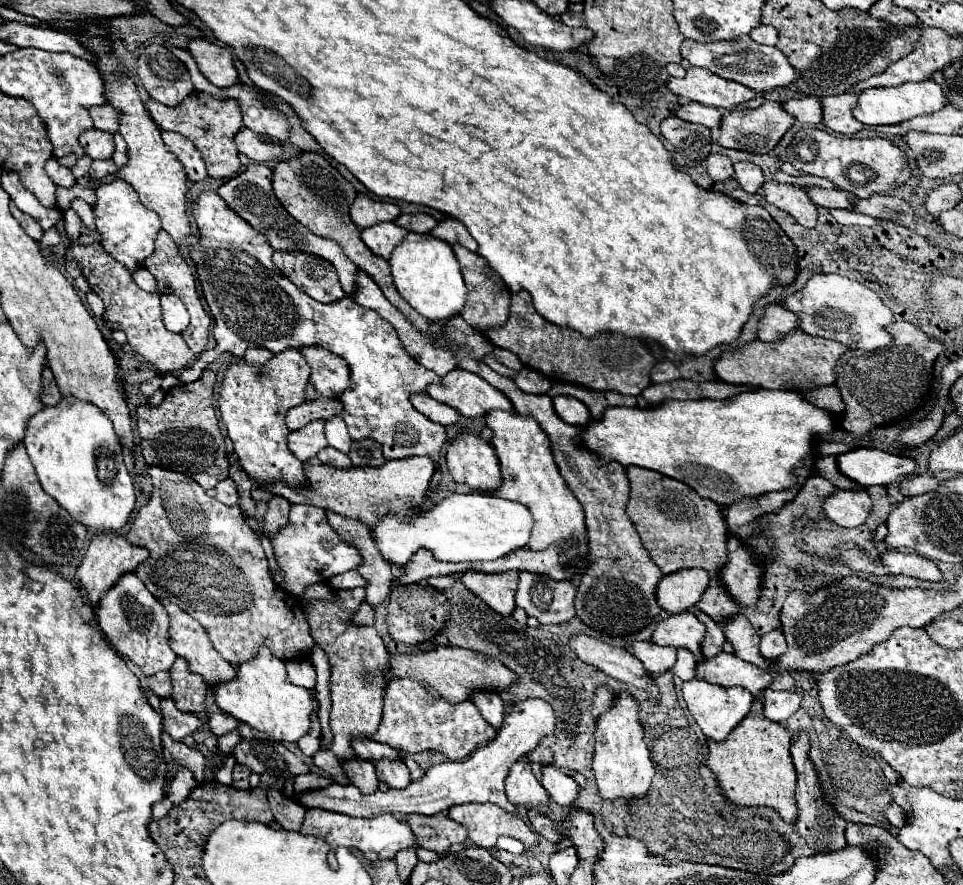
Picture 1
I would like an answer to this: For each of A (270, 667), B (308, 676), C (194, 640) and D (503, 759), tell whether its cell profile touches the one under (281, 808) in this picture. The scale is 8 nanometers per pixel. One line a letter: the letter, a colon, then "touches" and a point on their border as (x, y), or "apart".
A: apart
B: apart
C: apart
D: touches (299, 803)

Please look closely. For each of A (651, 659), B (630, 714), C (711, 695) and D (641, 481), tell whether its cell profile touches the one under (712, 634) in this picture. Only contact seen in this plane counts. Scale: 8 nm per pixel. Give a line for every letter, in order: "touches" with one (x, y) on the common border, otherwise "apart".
A: apart
B: apart
C: apart
D: touches (707, 615)

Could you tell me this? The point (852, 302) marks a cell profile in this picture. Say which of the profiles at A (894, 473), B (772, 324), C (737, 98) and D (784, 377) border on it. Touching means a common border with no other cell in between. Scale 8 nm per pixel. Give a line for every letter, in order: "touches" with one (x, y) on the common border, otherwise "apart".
A: apart
B: touches (792, 313)
C: apart
D: touches (823, 337)

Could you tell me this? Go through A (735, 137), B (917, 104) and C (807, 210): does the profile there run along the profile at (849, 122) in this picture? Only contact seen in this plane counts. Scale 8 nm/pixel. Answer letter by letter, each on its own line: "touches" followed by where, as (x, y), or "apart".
A: apart
B: touches (854, 116)
C: apart

